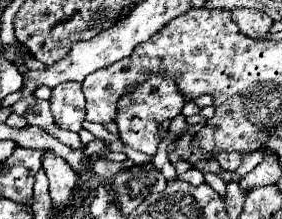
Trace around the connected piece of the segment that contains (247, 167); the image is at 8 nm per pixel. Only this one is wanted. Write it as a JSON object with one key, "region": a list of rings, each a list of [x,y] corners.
{"region":[[[259,149],[259,151],[255,151],[255,153],[245,155],[245,159],[243,159],[241,167],[237,169],[237,175],[245,175],[247,171],[251,171],[251,169],[253,169],[261,159],[263,159],[263,155],[265,155],[265,149]]]}

